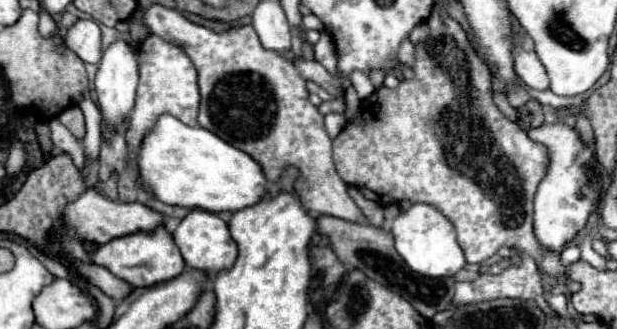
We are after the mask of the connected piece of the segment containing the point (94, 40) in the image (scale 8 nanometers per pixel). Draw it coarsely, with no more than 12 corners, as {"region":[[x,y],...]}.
{"region":[[76,21],[64,41],[84,63],[100,63],[100,27]]}

